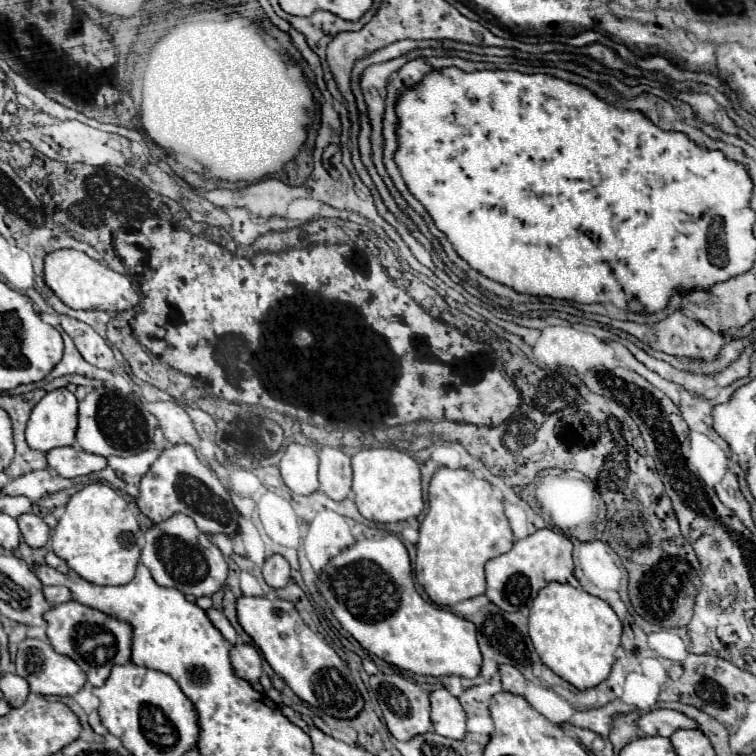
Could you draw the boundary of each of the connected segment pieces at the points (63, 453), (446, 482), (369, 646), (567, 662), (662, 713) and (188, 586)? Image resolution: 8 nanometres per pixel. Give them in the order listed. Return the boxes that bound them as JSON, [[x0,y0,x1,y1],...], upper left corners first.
[[46,447,108,479],[416,467,514,607],[318,535,482,679],[528,583,622,689],[636,709,696,737],[140,515,228,597]]

